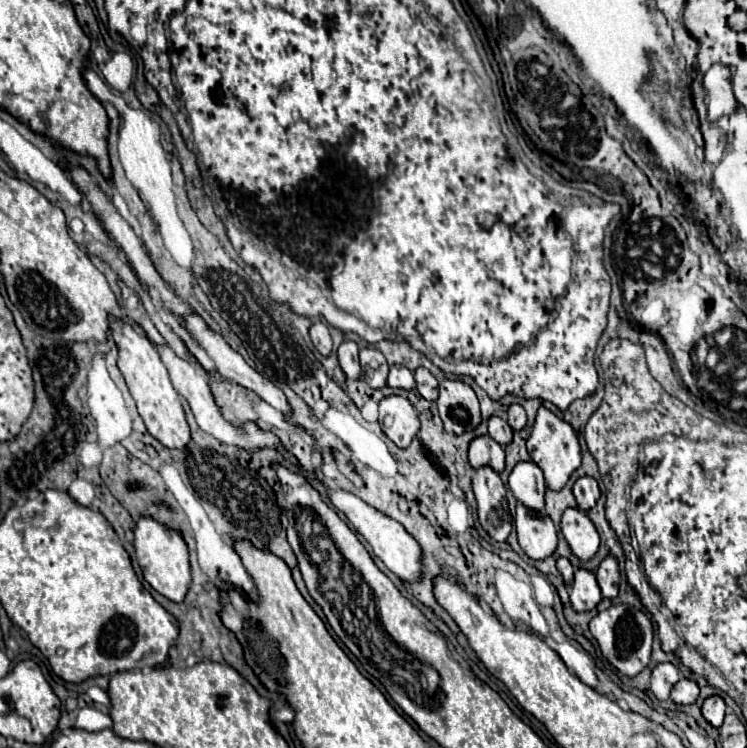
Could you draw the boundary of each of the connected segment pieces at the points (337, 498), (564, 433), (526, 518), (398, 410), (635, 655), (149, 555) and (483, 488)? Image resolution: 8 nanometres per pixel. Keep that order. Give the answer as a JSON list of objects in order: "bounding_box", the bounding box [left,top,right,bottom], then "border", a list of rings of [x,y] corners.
[{"bounding_box":[325,484,421,580],"border":[[[325,484],[325,488],[327,488],[327,498],[329,498],[329,502],[331,502],[339,512],[343,512],[343,514],[349,518],[349,522],[355,526],[357,534],[363,536],[363,538],[371,544],[373,554],[375,554],[395,576],[399,576],[401,580],[417,578],[417,574],[421,572],[421,560],[419,560],[419,558],[421,558],[421,548],[419,548],[419,544],[415,542],[415,538],[413,538],[397,520],[385,516],[383,512],[375,510],[373,506],[367,506],[361,498],[357,498],[355,494],[351,494],[351,492],[347,492],[347,490],[331,488],[331,486],[327,486],[327,484]]]},{"bounding_box":[527,406,581,490],"border":[[[541,406],[537,412],[535,426],[527,440],[527,450],[531,454],[531,460],[543,470],[547,488],[551,488],[551,490],[563,490],[563,486],[569,482],[571,474],[581,466],[581,448],[579,448],[579,438],[575,434],[575,430],[571,428],[571,424],[557,418],[545,406]]]},{"bounding_box":[515,506,557,560],"border":[[[517,506],[515,530],[519,536],[519,544],[531,560],[545,560],[557,548],[557,530],[547,514],[533,514],[533,510],[525,510],[525,506]]]},{"bounding_box":[379,396,419,448],"border":[[[389,396],[379,404],[381,430],[399,448],[407,448],[419,432],[419,418],[411,402],[403,396]]]},{"bounding_box":[589,604,653,678],"border":[[[617,604],[611,606],[605,612],[599,612],[591,624],[589,624],[591,634],[595,636],[595,640],[599,642],[601,654],[607,658],[607,662],[611,666],[615,666],[621,674],[633,678],[637,676],[641,670],[645,670],[651,664],[651,644],[653,644],[653,626],[649,622],[649,618],[627,606],[627,604]]]},{"bounding_box":[135,518,191,602],"border":[[[141,518],[135,526],[135,556],[143,570],[143,578],[165,598],[171,602],[183,602],[189,584],[191,584],[191,572],[189,572],[189,552],[187,544],[179,536],[179,532],[165,528],[153,518]]]},{"bounding_box":[473,466,513,542],"border":[[[489,466],[475,470],[473,492],[477,498],[479,524],[493,540],[505,542],[513,528],[513,522],[511,522],[511,514],[507,508],[505,486],[499,474],[489,470]]]}]

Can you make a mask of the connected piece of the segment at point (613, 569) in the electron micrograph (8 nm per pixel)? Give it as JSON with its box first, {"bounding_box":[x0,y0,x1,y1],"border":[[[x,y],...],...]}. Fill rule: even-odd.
{"bounding_box":[597,556,619,598],"border":[[[613,556],[605,558],[597,570],[597,584],[601,588],[603,598],[615,598],[617,596],[617,584],[619,584],[619,566]]]}

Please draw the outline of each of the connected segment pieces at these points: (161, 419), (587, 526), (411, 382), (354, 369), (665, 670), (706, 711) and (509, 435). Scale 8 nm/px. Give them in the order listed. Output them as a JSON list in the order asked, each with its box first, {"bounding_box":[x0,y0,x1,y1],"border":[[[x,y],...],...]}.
[{"bounding_box":[109,316,189,448],"border":[[[111,316],[109,328],[111,328],[113,340],[119,348],[117,366],[127,382],[127,388],[137,404],[137,410],[139,410],[149,434],[153,438],[157,438],[161,444],[165,444],[167,448],[185,448],[185,442],[189,442],[189,426],[185,420],[181,398],[169,380],[167,368],[163,366],[159,352],[145,336],[141,336],[129,322],[125,322],[121,318]]]},{"bounding_box":[561,508,599,560],"border":[[[567,508],[561,518],[561,532],[579,560],[589,560],[599,548],[599,534],[583,510]]]},{"bounding_box":[389,366,415,390],"border":[[[393,366],[389,372],[389,382],[391,388],[403,388],[403,390],[415,390],[415,378],[413,372],[407,370],[405,366]]]},{"bounding_box":[337,342,361,378],"border":[[[343,342],[337,350],[339,356],[339,364],[343,368],[343,372],[347,374],[347,378],[361,378],[361,364],[359,364],[359,348],[355,342]]]},{"bounding_box":[651,664,681,700],"border":[[[657,664],[651,674],[651,692],[657,700],[669,700],[671,688],[679,682],[681,674],[673,664]]]},{"bounding_box":[703,696,725,728],"border":[[[711,696],[703,702],[703,718],[713,726],[713,728],[719,728],[723,724],[723,718],[725,718],[725,702],[721,700],[721,696]]]},{"bounding_box":[489,416,513,446],"border":[[[491,416],[489,418],[489,436],[499,444],[499,446],[507,446],[513,440],[513,430],[507,424],[507,420],[499,418],[499,416]]]}]

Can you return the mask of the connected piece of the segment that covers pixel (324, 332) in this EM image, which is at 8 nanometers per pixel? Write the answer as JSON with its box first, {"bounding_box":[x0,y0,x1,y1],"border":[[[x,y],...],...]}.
{"bounding_box":[309,322,333,356],"border":[[[315,322],[309,330],[311,334],[311,340],[313,340],[313,346],[321,352],[321,356],[329,356],[331,354],[331,348],[333,348],[333,342],[331,342],[331,336],[329,336],[329,330],[323,322]]]}

